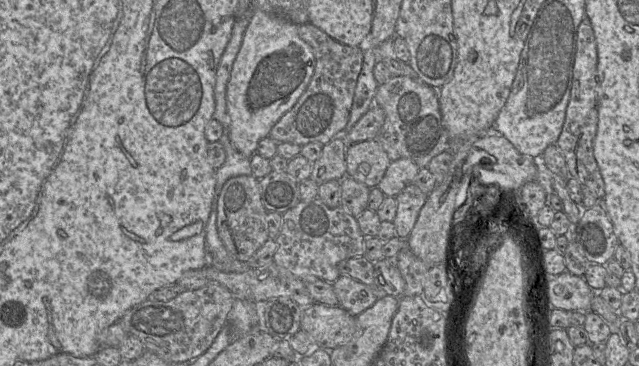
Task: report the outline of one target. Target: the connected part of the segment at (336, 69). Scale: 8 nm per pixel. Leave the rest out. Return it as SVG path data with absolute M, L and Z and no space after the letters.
M311 23L298 26L298 34L310 45L315 56L313 76L295 105L272 127L268 136L277 143L300 146L319 142L323 146L346 132L364 52L360 46L342 44Z

